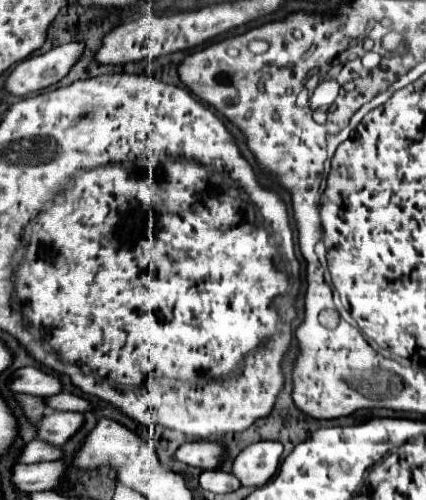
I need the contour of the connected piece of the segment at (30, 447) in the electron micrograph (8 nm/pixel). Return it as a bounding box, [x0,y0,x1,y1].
[19,439,61,463]

